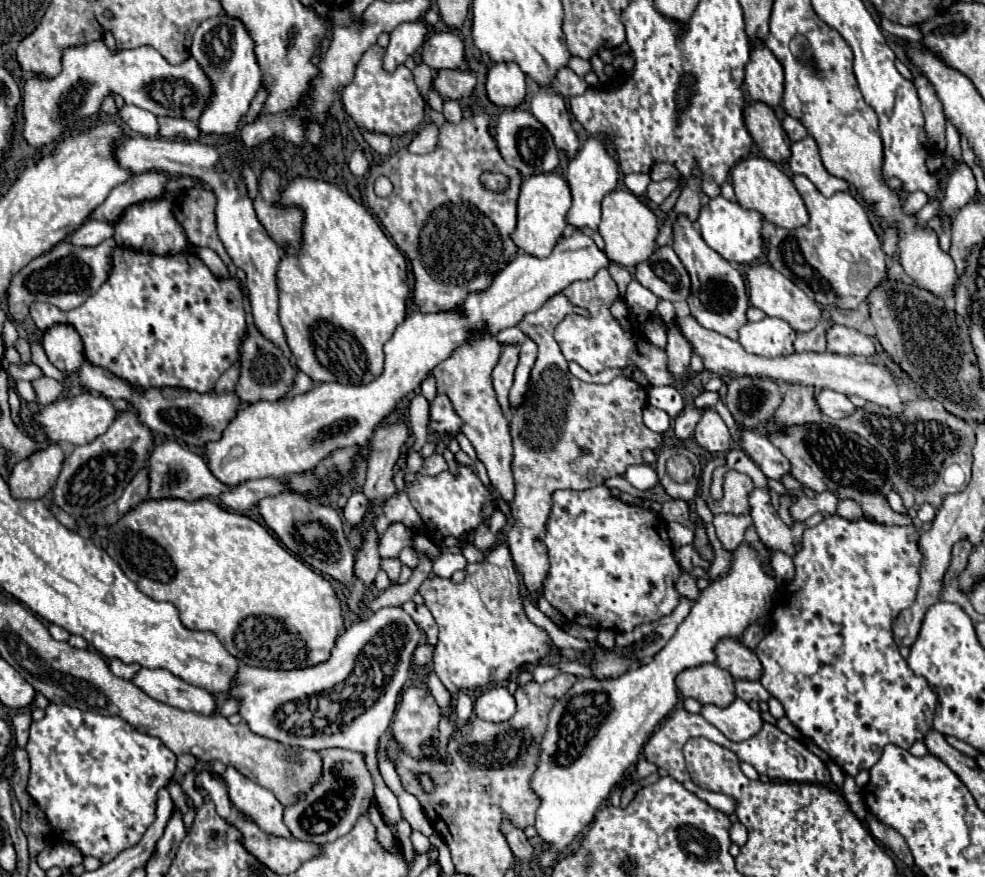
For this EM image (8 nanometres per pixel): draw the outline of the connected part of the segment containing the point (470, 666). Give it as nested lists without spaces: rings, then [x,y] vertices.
[[[496,544],[490,550],[490,558],[468,564],[462,584],[438,576],[434,578],[436,580],[422,582],[420,594],[440,628],[440,640],[434,648],[434,668],[450,692],[458,688],[482,688],[506,680],[522,664],[536,664],[550,652],[550,636],[546,630],[534,626],[524,612],[518,572],[508,544]]]

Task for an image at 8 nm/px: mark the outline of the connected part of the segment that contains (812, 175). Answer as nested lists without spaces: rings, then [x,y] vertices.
[[[806,136],[804,140],[792,144],[790,170],[792,170],[792,174],[806,176],[824,196],[832,196],[836,192],[850,190],[850,184],[846,180],[832,176],[824,168],[822,160],[820,160],[818,144],[816,144],[816,140],[812,136]]]

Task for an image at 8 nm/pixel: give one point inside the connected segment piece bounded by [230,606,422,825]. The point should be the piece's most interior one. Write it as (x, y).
(277, 704)

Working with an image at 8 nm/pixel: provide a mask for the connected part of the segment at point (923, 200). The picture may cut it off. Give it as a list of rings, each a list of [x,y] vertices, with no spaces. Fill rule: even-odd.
[[[920,192],[908,194],[906,200],[904,200],[904,204],[902,204],[902,212],[904,212],[906,216],[910,216],[910,214],[918,212],[918,210],[920,210],[922,206],[926,206],[926,204],[928,204],[928,196],[926,196],[926,194],[920,194]]]

